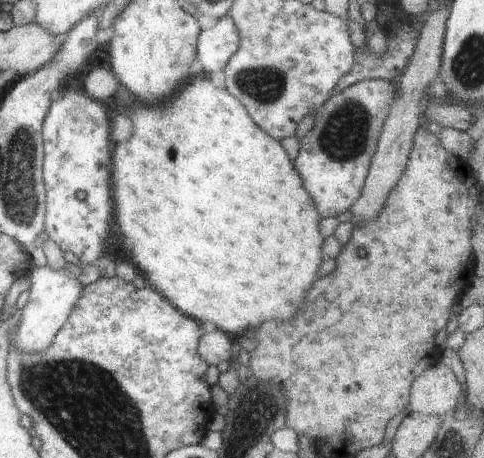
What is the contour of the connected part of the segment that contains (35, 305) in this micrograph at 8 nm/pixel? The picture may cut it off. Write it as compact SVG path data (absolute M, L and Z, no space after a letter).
M48 264L36 267L29 278L31 279L29 296L24 307L19 311L19 319L13 334L13 344L19 353L39 353L46 350L77 305L84 288L76 276L64 269L53 270Z

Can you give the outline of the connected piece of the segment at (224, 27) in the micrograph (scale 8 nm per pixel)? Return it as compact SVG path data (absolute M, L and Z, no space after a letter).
M231 16L222 17L215 26L199 34L195 70L208 76L222 72L238 50L239 42L240 35Z

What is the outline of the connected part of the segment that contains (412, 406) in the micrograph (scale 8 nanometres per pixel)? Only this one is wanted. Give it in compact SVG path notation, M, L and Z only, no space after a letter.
M437 362L411 384L406 412L443 418L457 408L463 393L461 376Z

